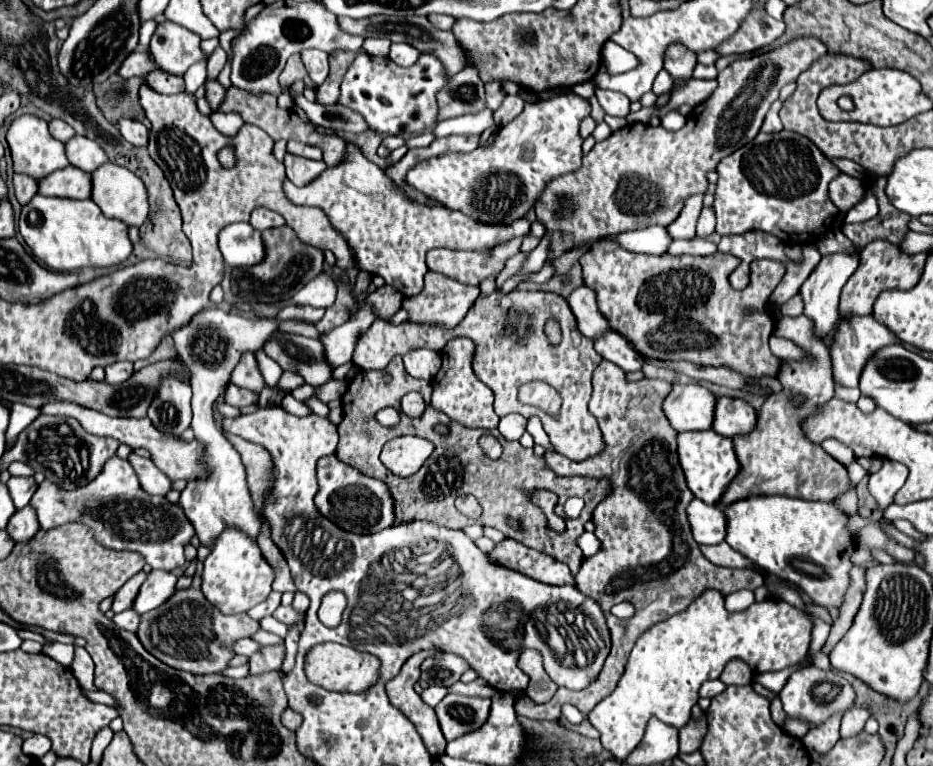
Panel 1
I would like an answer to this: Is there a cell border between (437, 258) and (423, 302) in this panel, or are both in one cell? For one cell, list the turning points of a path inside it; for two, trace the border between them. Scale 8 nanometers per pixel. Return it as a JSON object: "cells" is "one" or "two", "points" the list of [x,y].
{"cells":"two","points":[[429,272],[441,273],[443,276],[449,277],[451,280],[459,281],[460,283],[466,285],[480,286]]}

